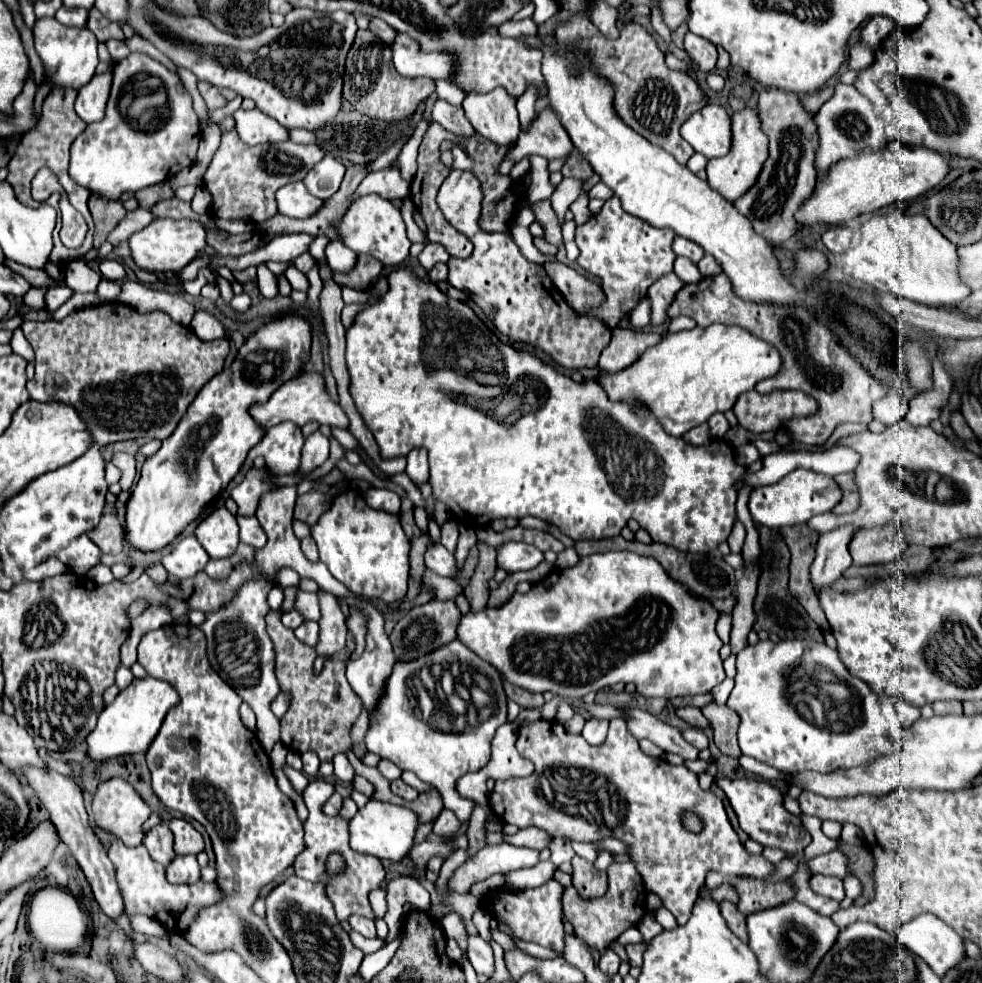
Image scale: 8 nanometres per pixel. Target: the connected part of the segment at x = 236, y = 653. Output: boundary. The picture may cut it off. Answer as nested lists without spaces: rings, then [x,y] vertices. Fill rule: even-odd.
[[[264,574],[254,576],[252,580],[244,582],[236,596],[222,604],[216,612],[206,612],[206,620],[198,626],[206,636],[206,650],[212,668],[232,686],[244,702],[248,703],[256,715],[256,734],[258,741],[267,753],[280,740],[280,720],[274,716],[270,707],[278,694],[278,680],[274,674],[274,644],[266,632],[266,614],[270,612],[268,606],[268,592],[272,590],[272,580]],[[248,682],[256,682],[248,687]]]

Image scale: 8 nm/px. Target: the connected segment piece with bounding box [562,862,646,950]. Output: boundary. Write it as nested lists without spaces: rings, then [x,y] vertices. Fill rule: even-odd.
[[[622,862],[622,864],[610,864],[608,866],[608,892],[602,898],[594,900],[582,900],[574,886],[564,890],[562,904],[564,914],[572,922],[574,932],[578,938],[582,938],[590,948],[604,950],[612,940],[616,940],[624,930],[636,926],[644,916],[644,882],[638,876],[634,864]]]

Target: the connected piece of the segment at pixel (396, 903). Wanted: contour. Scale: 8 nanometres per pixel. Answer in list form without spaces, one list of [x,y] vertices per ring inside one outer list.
[[[400,876],[388,882],[388,914],[384,918],[389,928],[386,942],[392,942],[400,934],[400,922],[404,914],[402,906],[406,902],[410,902],[412,906],[422,906],[422,910],[426,910],[430,904],[430,896],[424,886],[410,876]]]

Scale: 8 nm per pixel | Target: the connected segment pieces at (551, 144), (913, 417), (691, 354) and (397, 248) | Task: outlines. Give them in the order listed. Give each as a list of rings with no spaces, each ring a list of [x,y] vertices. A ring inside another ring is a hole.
[[[550,108],[538,110],[532,128],[520,130],[520,144],[516,144],[514,150],[508,152],[506,158],[522,160],[524,156],[538,154],[548,160],[562,158],[574,150],[570,136],[562,128],[558,116]]]
[[[934,358],[934,386],[910,400],[906,420],[910,420],[912,424],[928,426],[932,420],[940,418],[942,408],[948,404],[950,392],[952,392],[952,380],[940,366],[940,360]]]
[[[712,324],[708,328],[696,326],[692,330],[666,334],[664,340],[658,346],[646,350],[646,354],[636,364],[618,374],[602,370],[598,380],[608,392],[610,400],[626,400],[630,404],[640,402],[660,420],[660,424],[668,434],[682,436],[690,428],[706,422],[712,414],[730,410],[740,394],[754,390],[754,386],[760,380],[772,378],[780,370],[782,370],[782,356],[770,342],[734,324]]]
[[[368,194],[356,200],[334,228],[344,246],[354,250],[356,254],[370,254],[380,262],[384,262],[384,266],[398,266],[410,254],[412,242],[406,236],[406,226],[400,210],[392,202],[380,198],[378,194]]]

